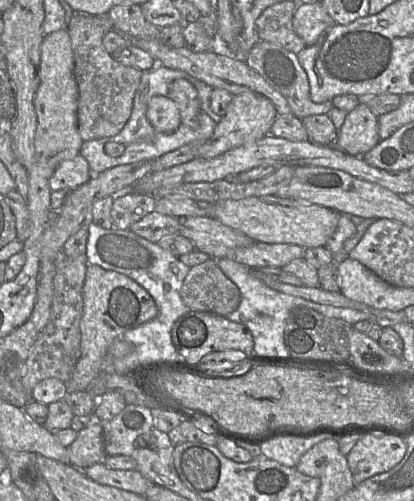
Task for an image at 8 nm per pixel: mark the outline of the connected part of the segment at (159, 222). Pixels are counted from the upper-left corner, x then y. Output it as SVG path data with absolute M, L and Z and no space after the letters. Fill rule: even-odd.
M153 211L133 223L129 230L150 242L159 243L168 236L179 234L179 219Z

